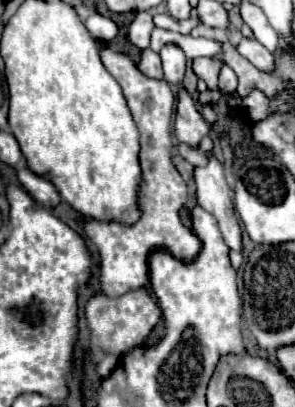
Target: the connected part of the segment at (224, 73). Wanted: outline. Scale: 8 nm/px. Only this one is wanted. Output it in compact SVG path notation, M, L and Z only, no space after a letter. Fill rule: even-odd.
M223 66L223 68L221 68L219 88L221 88L223 92L235 92L235 88L237 88L237 74L235 74L229 66Z

